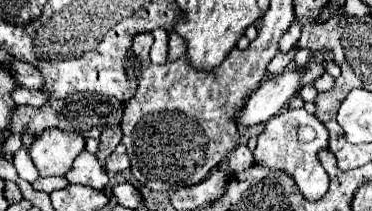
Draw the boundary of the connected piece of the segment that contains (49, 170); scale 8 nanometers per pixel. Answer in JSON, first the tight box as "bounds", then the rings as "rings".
{"bounds":[31,129,85,177],"rings":[[[45,129],[31,143],[31,159],[41,177],[65,175],[71,169],[73,159],[85,149],[85,137],[75,131]]]}

